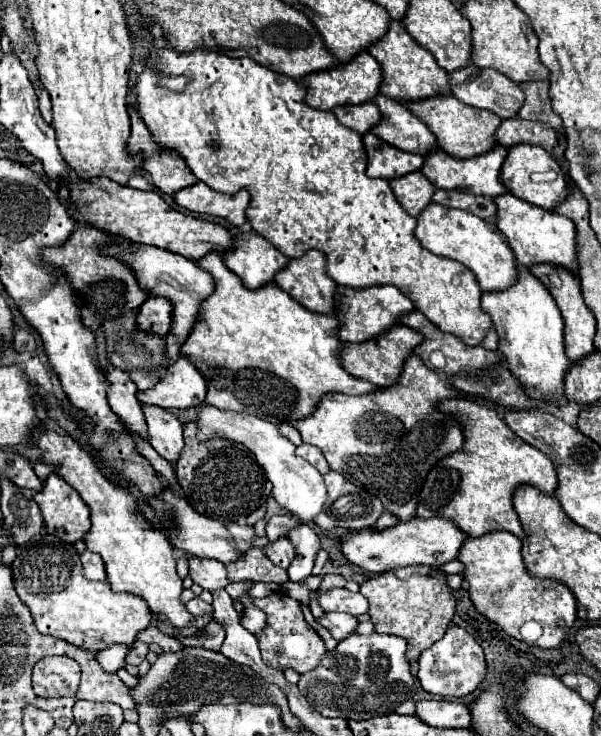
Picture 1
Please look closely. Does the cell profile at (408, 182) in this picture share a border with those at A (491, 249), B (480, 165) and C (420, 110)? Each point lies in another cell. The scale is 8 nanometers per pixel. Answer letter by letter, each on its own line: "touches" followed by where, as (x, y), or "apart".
A: touches (422, 208)
B: touches (427, 179)
C: apart

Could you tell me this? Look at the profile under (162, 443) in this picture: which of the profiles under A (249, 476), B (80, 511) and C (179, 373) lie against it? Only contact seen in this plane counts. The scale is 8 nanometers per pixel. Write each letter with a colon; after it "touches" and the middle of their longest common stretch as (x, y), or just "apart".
A: touches (183, 445)
B: apart
C: touches (155, 406)

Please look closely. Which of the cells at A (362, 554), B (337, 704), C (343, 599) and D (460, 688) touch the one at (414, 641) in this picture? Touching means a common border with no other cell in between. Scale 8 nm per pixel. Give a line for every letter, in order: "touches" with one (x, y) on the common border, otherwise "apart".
A: touches (408, 566)
B: touches (401, 638)
C: touches (366, 599)
D: touches (435, 641)

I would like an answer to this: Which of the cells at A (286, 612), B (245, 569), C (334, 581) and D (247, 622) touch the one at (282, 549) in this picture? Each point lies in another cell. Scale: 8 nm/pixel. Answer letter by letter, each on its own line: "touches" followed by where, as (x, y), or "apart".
A: apart
B: touches (271, 561)
C: apart
D: apart

